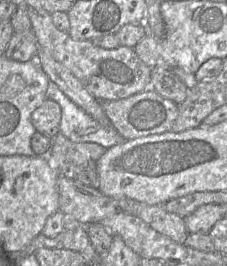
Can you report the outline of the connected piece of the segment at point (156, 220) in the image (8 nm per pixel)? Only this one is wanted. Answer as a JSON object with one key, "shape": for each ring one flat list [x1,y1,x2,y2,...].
{"shape":[[139,202,137,216,154,230,176,243,184,244,189,235,184,218,166,211,163,205,149,205]]}

